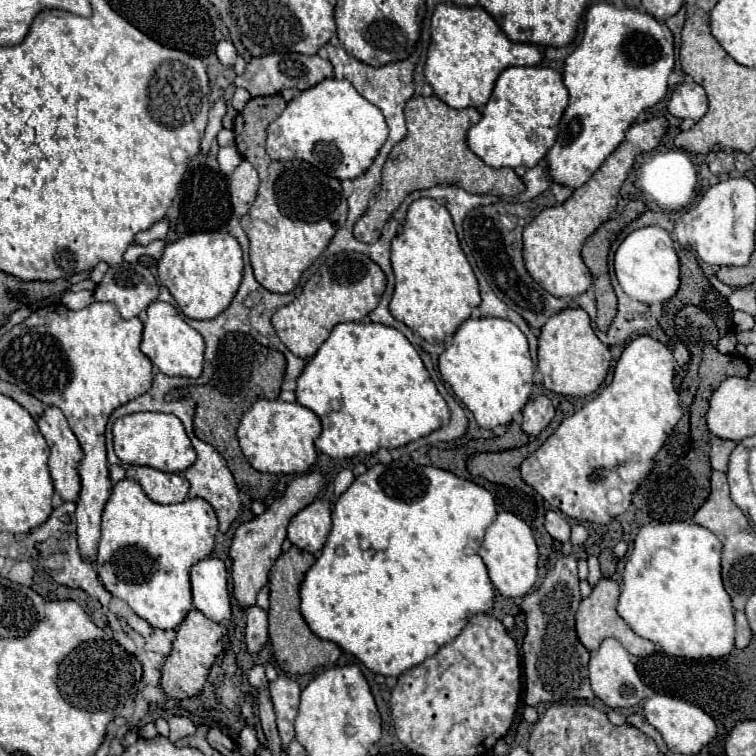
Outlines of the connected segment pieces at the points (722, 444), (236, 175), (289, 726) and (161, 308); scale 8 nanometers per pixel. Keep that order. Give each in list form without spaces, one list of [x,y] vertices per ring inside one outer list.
[[[711,437],[711,451],[709,451],[711,467],[717,471],[727,471],[727,461],[729,461],[729,455],[735,449],[735,445],[737,445],[735,441]]]
[[[241,161],[241,165],[233,171],[229,177],[229,192],[233,211],[235,215],[245,215],[249,207],[253,205],[257,197],[257,187],[259,187],[259,177],[255,167],[249,161]]]
[[[279,675],[275,681],[269,681],[269,693],[271,693],[273,709],[277,715],[277,729],[279,729],[279,737],[281,737],[281,747],[283,747],[283,751],[287,751],[289,743],[295,739],[293,721],[297,717],[301,687],[291,677]]]
[[[153,301],[145,311],[145,329],[141,351],[153,361],[153,365],[165,375],[179,375],[179,377],[199,377],[203,373],[203,359],[205,359],[205,341],[199,331],[189,327],[177,309],[171,303]]]

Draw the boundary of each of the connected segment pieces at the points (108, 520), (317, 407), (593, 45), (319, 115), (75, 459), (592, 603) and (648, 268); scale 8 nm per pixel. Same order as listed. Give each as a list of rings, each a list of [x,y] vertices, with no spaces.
[[[123,479],[113,487],[113,493],[103,511],[97,573],[103,579],[105,589],[113,593],[113,597],[125,601],[139,617],[149,621],[153,629],[175,629],[191,611],[189,571],[197,561],[211,555],[217,529],[217,515],[205,499],[185,499],[175,505],[159,505],[143,493],[137,481]]]
[[[339,323],[315,357],[307,361],[297,383],[297,401],[315,411],[323,423],[323,433],[315,441],[315,447],[337,459],[357,453],[375,453],[381,447],[397,449],[449,423],[449,407],[431,381],[417,349],[401,331],[379,323]]]
[[[595,3],[585,15],[585,33],[581,45],[565,61],[565,87],[569,89],[569,105],[563,113],[559,135],[551,151],[547,153],[549,175],[553,181],[567,187],[581,187],[591,179],[591,175],[601,167],[601,163],[619,147],[625,139],[625,131],[637,121],[643,109],[649,109],[665,99],[667,77],[675,67],[673,33],[671,29],[657,21],[653,15],[639,9],[617,9],[609,3]]]
[[[323,79],[315,87],[309,87],[301,91],[291,103],[287,103],[285,111],[269,125],[267,129],[267,155],[273,161],[293,161],[301,159],[317,169],[325,171],[327,175],[345,181],[345,179],[355,179],[363,175],[373,159],[379,155],[379,149],[387,141],[389,129],[385,123],[385,117],[381,109],[373,103],[369,103],[363,95],[357,93],[357,89],[347,81],[347,79]]]
[[[47,407],[45,413],[37,419],[37,425],[51,447],[49,471],[55,491],[63,501],[77,501],[81,491],[81,477],[77,465],[83,459],[83,449],[67,425],[65,415],[57,407]]]
[[[601,579],[595,587],[593,587],[593,593],[581,601],[579,609],[577,609],[577,615],[575,615],[575,629],[577,629],[577,635],[579,635],[579,641],[589,649],[589,651],[595,651],[603,639],[607,637],[613,637],[617,639],[619,643],[623,643],[623,647],[635,655],[635,657],[647,657],[655,651],[655,645],[643,637],[639,637],[637,633],[631,631],[631,627],[617,615],[617,599],[619,599],[619,585],[613,581],[613,579]]]
[[[643,227],[627,235],[615,253],[615,275],[621,289],[641,303],[665,303],[679,289],[679,259],[675,251],[673,237],[657,227]]]

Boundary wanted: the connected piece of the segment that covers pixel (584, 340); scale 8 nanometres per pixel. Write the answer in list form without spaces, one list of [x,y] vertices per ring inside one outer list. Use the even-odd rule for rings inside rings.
[[[567,307],[553,315],[541,329],[539,335],[539,371],[543,375],[543,385],[561,395],[587,397],[599,389],[611,367],[609,347],[599,341],[591,327],[589,315],[581,307]]]

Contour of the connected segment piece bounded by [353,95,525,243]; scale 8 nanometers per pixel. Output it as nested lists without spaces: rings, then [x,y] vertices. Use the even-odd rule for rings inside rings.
[[[411,97],[405,105],[407,119],[407,137],[399,141],[385,161],[381,189],[375,197],[375,203],[367,209],[367,213],[355,223],[353,235],[363,243],[375,243],[393,211],[403,203],[403,199],[421,189],[429,189],[433,185],[457,185],[465,191],[477,195],[519,195],[525,191],[521,177],[509,169],[493,169],[485,165],[469,147],[467,147],[467,131],[473,123],[481,119],[477,109],[453,109],[443,103],[439,97]]]

